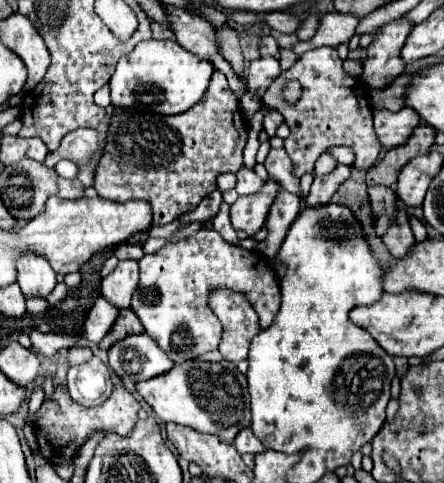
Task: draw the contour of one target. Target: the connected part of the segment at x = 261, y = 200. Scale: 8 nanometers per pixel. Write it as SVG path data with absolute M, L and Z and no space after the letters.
M266 180L256 194L238 196L238 200L230 206L230 222L234 230L244 230L248 236L256 236L264 226L268 210L278 192L280 184L276 180Z

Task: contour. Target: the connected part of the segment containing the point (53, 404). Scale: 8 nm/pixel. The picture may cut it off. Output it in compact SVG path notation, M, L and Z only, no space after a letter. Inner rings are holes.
M116 384L110 398L94 408L78 406L76 402L72 402L66 386L56 386L54 394L46 398L40 410L36 412L36 420L34 420L40 454L50 464L68 464L74 456L80 454L80 448L94 432L114 432L126 436L138 420L138 410L140 410L140 402L122 384Z

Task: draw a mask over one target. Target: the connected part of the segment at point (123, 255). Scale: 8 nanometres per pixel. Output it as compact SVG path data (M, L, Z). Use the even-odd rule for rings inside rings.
M120 244L120 246L116 246L114 256L118 260L140 260L144 256L144 252L142 252L142 246L136 246L136 244Z

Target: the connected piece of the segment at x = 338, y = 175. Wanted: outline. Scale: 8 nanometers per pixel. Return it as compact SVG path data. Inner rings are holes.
M338 164L336 170L326 176L314 176L310 196L306 198L306 206L308 208L324 206L326 202L330 202L332 194L338 190L338 186L344 184L348 178L350 178L350 168L344 164Z

